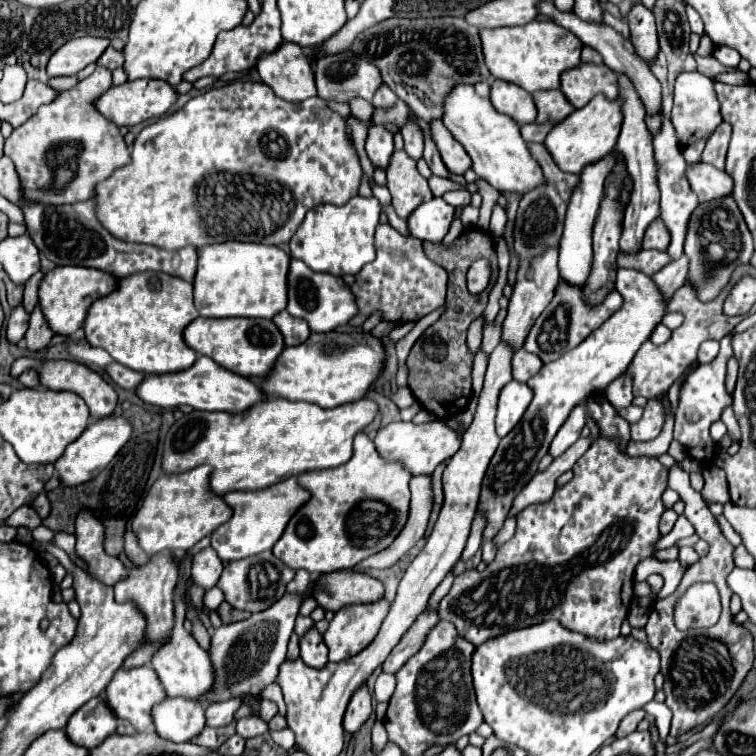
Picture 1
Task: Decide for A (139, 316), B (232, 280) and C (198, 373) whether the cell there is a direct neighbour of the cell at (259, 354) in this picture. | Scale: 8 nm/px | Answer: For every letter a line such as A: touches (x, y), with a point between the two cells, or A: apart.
A: touches (184, 340)
B: touches (235, 317)
C: touches (222, 366)

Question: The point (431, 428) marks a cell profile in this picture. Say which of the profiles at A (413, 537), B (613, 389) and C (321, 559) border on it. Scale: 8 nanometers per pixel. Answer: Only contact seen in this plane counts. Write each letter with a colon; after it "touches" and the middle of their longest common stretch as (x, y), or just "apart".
A: touches (421, 473)
B: apart
C: touches (391, 460)

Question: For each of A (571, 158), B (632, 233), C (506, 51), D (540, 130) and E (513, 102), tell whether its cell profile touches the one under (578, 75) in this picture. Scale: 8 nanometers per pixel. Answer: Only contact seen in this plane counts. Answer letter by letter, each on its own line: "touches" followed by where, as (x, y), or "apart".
A: touches (595, 95)
B: touches (618, 85)
C: touches (564, 70)
D: apart
E: apart

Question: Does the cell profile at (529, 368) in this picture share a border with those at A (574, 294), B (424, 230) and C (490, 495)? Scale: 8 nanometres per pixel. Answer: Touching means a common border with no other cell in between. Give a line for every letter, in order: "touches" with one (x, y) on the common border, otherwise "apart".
A: touches (533, 354)
B: apart
C: touches (535, 373)

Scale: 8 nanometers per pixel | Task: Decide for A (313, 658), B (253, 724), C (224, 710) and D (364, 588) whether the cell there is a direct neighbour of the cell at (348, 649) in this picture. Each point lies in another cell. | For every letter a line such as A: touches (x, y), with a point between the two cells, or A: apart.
A: touches (326, 647)
B: apart
C: apart
D: touches (359, 603)

